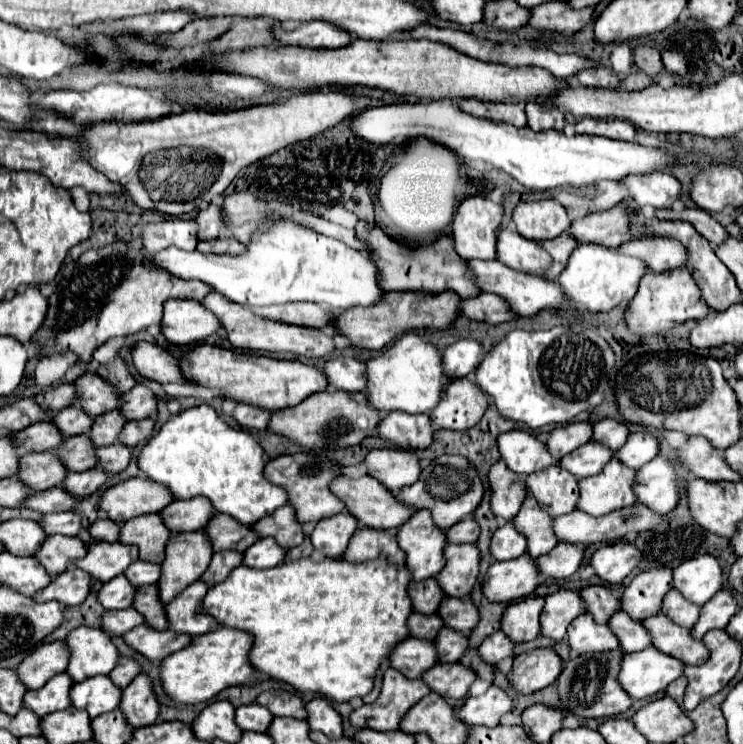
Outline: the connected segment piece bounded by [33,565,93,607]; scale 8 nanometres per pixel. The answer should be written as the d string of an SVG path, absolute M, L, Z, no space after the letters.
M73 565L69 567L69 571L53 577L53 583L45 587L45 591L37 591L33 599L39 603L59 601L63 607L79 605L87 599L91 591L91 581L93 581L91 575L85 575L85 571Z

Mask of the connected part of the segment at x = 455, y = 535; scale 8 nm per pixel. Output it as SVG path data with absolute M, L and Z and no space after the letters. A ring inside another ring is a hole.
M463 519L461 523L453 525L447 535L449 535L449 543L475 543L479 539L481 527L475 519Z

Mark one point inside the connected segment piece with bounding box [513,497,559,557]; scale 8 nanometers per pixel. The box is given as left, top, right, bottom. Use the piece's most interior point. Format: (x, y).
(536, 523)

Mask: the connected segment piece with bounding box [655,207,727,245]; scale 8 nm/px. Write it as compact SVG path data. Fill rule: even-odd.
M699 207L683 209L683 211L655 209L655 217L665 219L665 221L689 221L709 243L715 243L715 245L719 245L727 237L727 231L707 211Z

